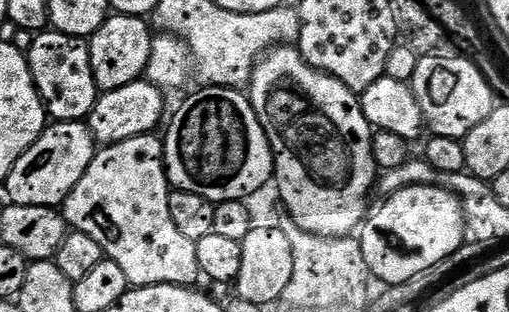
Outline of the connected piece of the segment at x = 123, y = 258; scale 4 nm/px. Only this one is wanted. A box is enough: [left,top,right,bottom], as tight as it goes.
[61,135,200,287]

